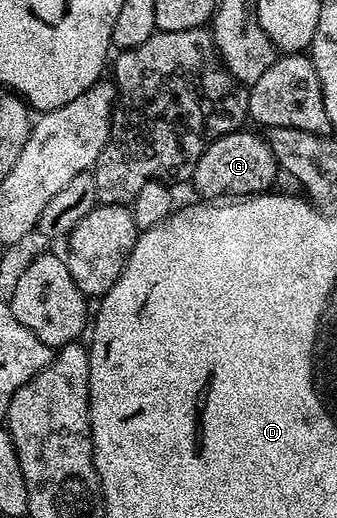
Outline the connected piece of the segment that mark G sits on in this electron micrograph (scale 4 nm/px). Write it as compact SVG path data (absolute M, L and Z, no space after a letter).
M249 128L232 130L217 138L199 156L191 185L205 200L240 200L255 194L264 194L276 183L279 167L268 142L260 133L252 134Z

